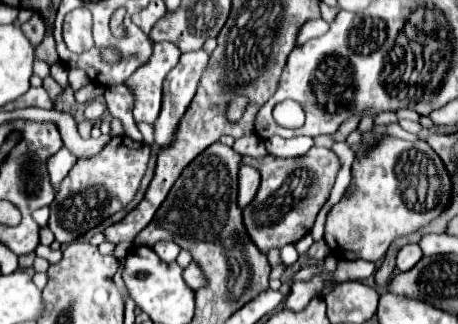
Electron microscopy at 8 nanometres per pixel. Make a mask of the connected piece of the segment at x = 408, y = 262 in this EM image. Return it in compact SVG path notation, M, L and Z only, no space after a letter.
M406 245L400 249L398 253L398 259L396 259L396 267L400 271L408 271L412 269L418 261L422 259L422 249L418 245Z

